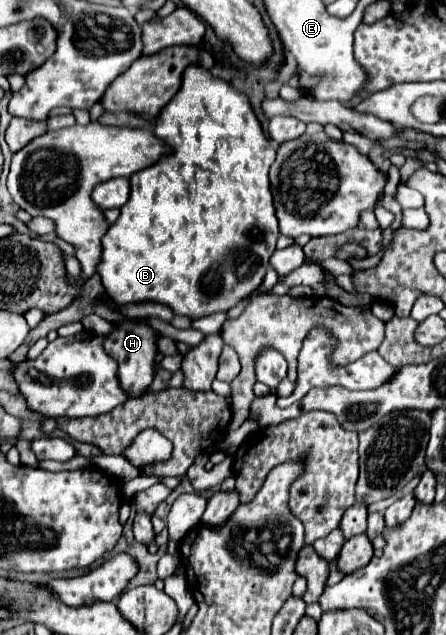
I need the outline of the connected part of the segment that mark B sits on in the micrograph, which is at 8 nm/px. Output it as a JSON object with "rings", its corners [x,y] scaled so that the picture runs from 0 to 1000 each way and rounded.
{"rings":[[[430,101],[413,110],[399,148],[350,186],[345,214],[363,217],[386,239],[345,261],[291,277],[291,312],[229,375],[233,394],[220,425],[229,447],[265,479],[341,472],[377,479],[390,494],[413,494],[430,504],[516,488],[578,457],[601,409],[619,394],[628,365],[601,283],[601,265],[619,239],[601,239],[601,217],[556,151],[525,142],[516,129],[480,123],[471,110]]]}

